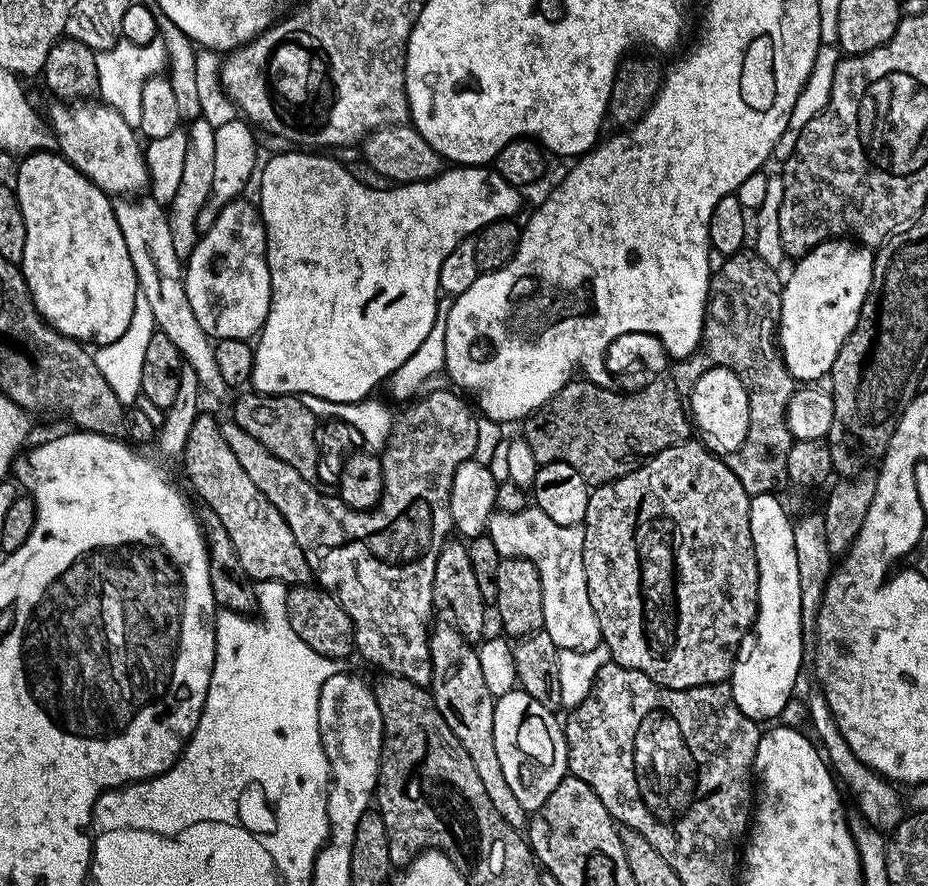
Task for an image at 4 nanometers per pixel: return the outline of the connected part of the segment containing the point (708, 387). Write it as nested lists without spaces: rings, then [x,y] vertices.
[[[711,365],[693,381],[688,395],[688,410],[695,427],[697,424],[723,453],[740,449],[750,428],[750,400],[741,379],[728,367]]]

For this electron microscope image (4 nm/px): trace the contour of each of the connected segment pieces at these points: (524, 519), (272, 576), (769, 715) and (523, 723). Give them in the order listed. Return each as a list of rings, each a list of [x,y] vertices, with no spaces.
[[[529,506],[523,508],[518,514],[493,512],[486,534],[494,542],[494,546],[498,546],[498,554],[502,558],[521,556],[534,562],[534,566],[542,578],[543,631],[548,632],[550,638],[554,638],[557,648],[566,652],[585,652],[601,643],[600,623],[596,617],[594,606],[590,606],[590,594],[584,569],[584,529],[581,525],[558,526],[558,522],[546,518],[546,514],[542,514],[540,508]]]
[[[197,415],[184,443],[184,472],[193,490],[200,495],[199,503],[214,510],[222,526],[226,526],[226,534],[230,534],[230,542],[234,542],[234,550],[238,550],[238,562],[242,562],[242,570],[249,580],[281,580],[289,586],[309,583],[313,579],[312,571],[302,554],[302,546],[298,546],[294,538],[294,530],[286,526],[286,518],[278,514],[270,498],[250,482],[234,450],[226,446],[220,426],[219,419]]]
[[[767,492],[750,499],[750,538],[754,542],[754,554],[758,562],[756,622],[750,629],[750,643],[737,656],[730,677],[732,697],[738,710],[746,718],[757,722],[774,719],[787,706],[792,696],[792,687],[800,676],[800,667],[804,664],[806,637],[802,626],[802,586],[798,582],[798,557],[794,555],[794,520],[788,517],[780,498],[779,495]]]
[[[503,635],[490,636],[479,645],[478,666],[482,666],[482,679],[486,681],[490,694],[494,698],[499,698],[494,710],[494,750],[498,750],[498,762],[502,765],[502,774],[506,774],[506,782],[510,786],[510,791],[514,793],[514,798],[518,798],[518,803],[524,807],[524,811],[531,814],[538,811],[542,802],[550,798],[550,794],[554,794],[554,786],[558,786],[558,782],[562,782],[565,776],[569,775],[568,743],[561,721],[556,721],[557,713],[553,709],[542,706],[542,702],[530,698],[530,694],[523,690],[508,692],[511,688],[517,687],[513,645]]]

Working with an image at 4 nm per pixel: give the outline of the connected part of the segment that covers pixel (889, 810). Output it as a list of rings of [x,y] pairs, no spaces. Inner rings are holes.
[[[816,690],[816,693],[809,698],[808,716],[812,719],[813,730],[811,729],[811,731],[814,733],[815,739],[818,741],[833,773],[838,777],[839,783],[843,785],[846,792],[846,787],[848,787],[849,794],[856,799],[856,804],[860,807],[857,808],[859,815],[863,816],[874,828],[881,830],[895,828],[906,815],[905,805],[902,803],[901,797],[899,800],[895,792],[897,789],[884,777],[876,773],[874,769],[864,765],[854,754],[854,750],[850,750],[850,746],[846,746],[846,738],[842,738],[842,730],[838,730],[838,722],[832,716],[832,711],[826,702],[823,691]]]

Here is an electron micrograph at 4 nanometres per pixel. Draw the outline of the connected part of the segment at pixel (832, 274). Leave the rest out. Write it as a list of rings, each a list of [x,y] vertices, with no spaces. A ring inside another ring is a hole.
[[[844,238],[825,240],[817,248],[811,248],[804,256],[795,261],[796,269],[783,281],[780,293],[780,322],[778,343],[784,355],[786,366],[797,382],[820,382],[831,373],[834,358],[854,330],[862,302],[870,290],[872,281],[873,253],[867,247]]]

